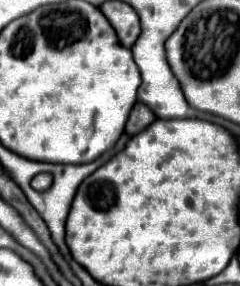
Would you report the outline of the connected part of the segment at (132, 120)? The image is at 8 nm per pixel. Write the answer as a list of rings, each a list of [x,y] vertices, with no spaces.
[[[136,103],[128,121],[126,121],[126,133],[128,135],[136,135],[140,133],[144,127],[148,127],[156,117],[148,111],[148,107],[144,107],[142,103]]]

